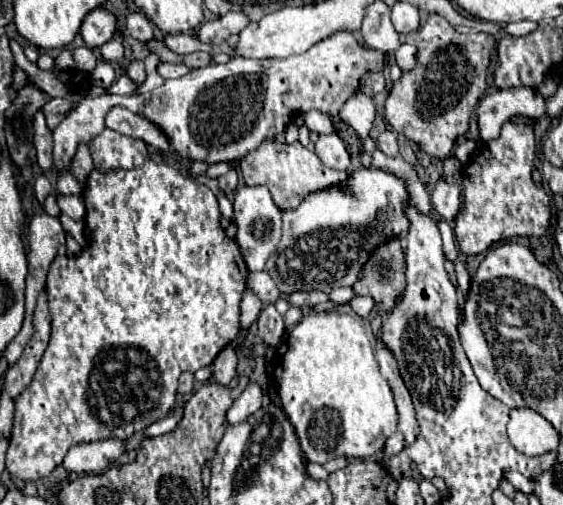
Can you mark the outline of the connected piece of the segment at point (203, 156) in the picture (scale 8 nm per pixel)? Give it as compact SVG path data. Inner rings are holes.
M338 31L335 35L329 35L327 39L315 43L309 51L301 55L291 55L287 59L245 59L245 57L231 57L223 65L207 65L201 69L193 69L191 73L179 77L179 79L167 79L159 89L149 93L131 93L131 95L111 95L105 93L97 99L83 97L77 105L71 107L71 111L65 115L65 119L53 129L53 165L55 169L67 171L77 147L81 143L89 143L95 135L103 131L105 115L111 107L123 105L125 109L143 115L145 119L159 125L165 135L169 137L173 149L179 155L185 155L189 159L199 159L207 163L219 163L219 161L237 161L245 157L249 151L255 151L265 139L279 139L285 133L285 127L291 123L293 115L297 113L309 113L309 111L321 111L327 115L337 115L343 103L359 89L359 81L363 73L369 69L383 69L383 53L368 47L362 47L354 34L348 31Z

